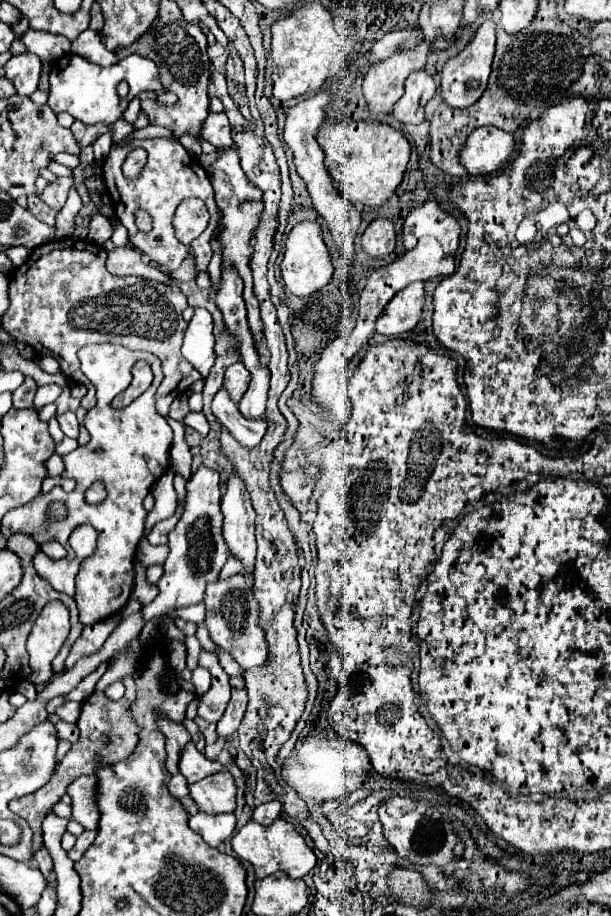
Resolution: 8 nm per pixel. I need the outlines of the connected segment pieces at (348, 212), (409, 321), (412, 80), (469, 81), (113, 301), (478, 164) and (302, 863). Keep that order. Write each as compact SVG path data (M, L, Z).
M320 91L316 93L312 99L304 99L300 103L296 103L294 107L290 107L288 115L286 115L286 125L284 125L284 141L286 145L290 147L290 151L294 153L294 165L298 169L298 175L304 179L306 187L308 187L308 193L312 197L312 205L314 209L324 217L324 221L328 223L328 229L332 233L332 239L336 241L336 245L350 253L350 261L354 261L356 257L356 247L354 247L354 241L356 241L356 235L358 235L358 227L360 227L360 211L346 199L342 199L338 195L338 189L334 187L334 181L328 173L328 169L324 167L324 151L322 147L316 143L314 135L320 127L320 123L324 121L326 117L326 111L324 107L330 103L330 93L328 91Z
M414 281L410 283L410 287L398 291L394 299L390 299L382 315L376 319L376 331L382 335L396 337L400 333L414 329L422 317L422 307L424 307L424 283Z
M412 71L404 85L404 95L394 103L394 117L400 123L422 123L424 121L424 105L434 97L436 83L426 71Z
M484 21L474 39L454 57L450 57L444 63L442 69L442 97L450 107L470 107L472 103L476 103L480 99L480 95L486 89L488 83L488 75L490 75L490 65L492 65L492 57L494 57L494 25L490 21Z
M60 239L52 243L44 243L42 247L34 249L30 259L12 271L10 279L10 307L4 315L2 329L8 331L16 341L24 341L26 345L32 345L36 353L50 353L60 361L62 373L76 381L86 385L88 393L82 397L82 407L92 409L96 405L94 387L90 381L86 381L84 373L80 371L80 363L76 353L80 347L90 343L114 343L124 345L128 349L142 349L154 353L162 361L164 381L158 387L156 393L156 409L162 415L168 415L168 407L174 401L174 397L182 391L186 391L194 381L200 379L200 373L182 357L180 347L186 331L186 321L182 319L182 311L188 307L186 295L178 287L166 287L156 281L144 281L140 277L114 277L106 271L106 257L108 253L96 245L98 251L82 249L76 243L88 243L84 239Z
M478 127L466 139L460 161L470 175L490 175L510 161L514 145L512 133L498 127Z
M278 817L268 827L256 823L256 821L248 821L232 837L232 849L240 859L246 859L252 863L252 867L256 871L256 879L264 879L276 871L286 871L290 875L290 879L302 879L316 865L314 851L306 845L304 837L296 831L296 827L290 821L284 821L282 817Z

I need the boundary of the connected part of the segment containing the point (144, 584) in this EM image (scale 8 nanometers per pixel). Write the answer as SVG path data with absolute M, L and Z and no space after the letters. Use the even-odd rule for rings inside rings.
M135 564L134 587L131 598L142 605L148 605L158 595L156 585L150 585L146 580L146 569L140 564Z

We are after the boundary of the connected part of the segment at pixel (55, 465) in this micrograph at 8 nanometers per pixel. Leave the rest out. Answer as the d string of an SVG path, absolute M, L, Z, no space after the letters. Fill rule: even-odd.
M52 455L48 461L46 461L46 477L58 477L62 471L64 471L64 465L62 465L62 459L60 455Z

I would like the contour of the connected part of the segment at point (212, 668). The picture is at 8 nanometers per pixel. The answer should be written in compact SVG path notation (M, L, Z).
M202 651L200 667L204 667L212 673L212 689L200 697L198 715L208 723L216 723L224 715L226 703L230 701L230 683L228 683L230 677L226 675L224 667L218 661L218 655L214 655L214 653Z

